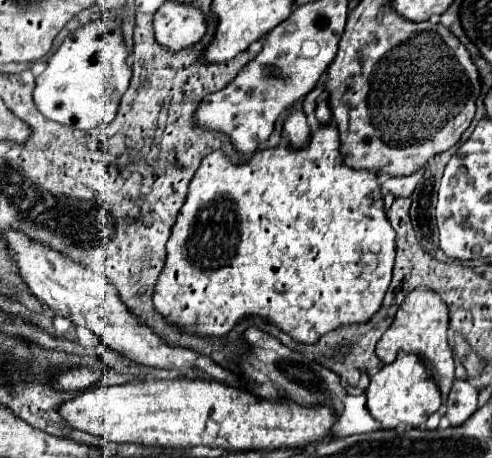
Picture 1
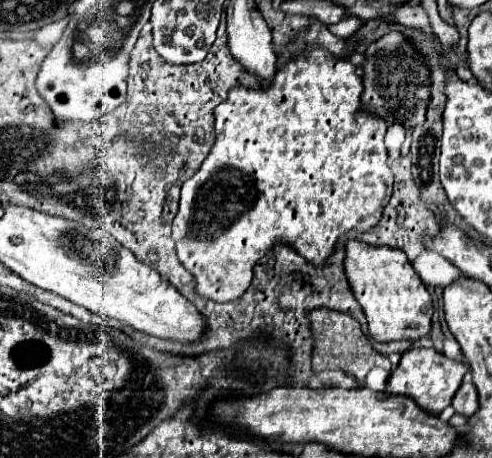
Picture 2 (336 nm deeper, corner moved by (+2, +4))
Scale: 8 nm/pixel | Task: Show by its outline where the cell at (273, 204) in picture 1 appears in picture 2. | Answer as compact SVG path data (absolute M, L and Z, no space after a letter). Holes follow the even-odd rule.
M312 49L304 57L290 61L286 67L282 67L276 73L276 79L270 87L266 89L246 89L246 87L234 87L228 97L214 109L216 117L216 143L212 145L208 157L204 159L202 167L182 185L182 195L180 195L180 209L174 217L172 225L172 241L176 243L176 255L180 263L194 275L196 279L196 293L200 297L212 299L216 303L226 303L238 299L248 285L252 283L252 271L254 265L276 245L276 243L286 243L290 245L296 253L300 253L308 263L312 265L326 265L328 259L334 255L338 239L348 233L348 231L358 231L366 233L376 223L380 221L380 215L384 213L384 207L392 195L392 171L388 167L388 155L384 147L384 135L386 135L386 123L378 119L374 113L360 111L360 91L362 89L362 77L358 73L358 67L354 67L346 59L334 59L326 49Z

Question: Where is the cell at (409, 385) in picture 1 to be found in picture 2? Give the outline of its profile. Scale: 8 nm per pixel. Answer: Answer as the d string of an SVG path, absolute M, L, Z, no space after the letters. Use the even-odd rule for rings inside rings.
M412 347L402 355L398 367L390 373L386 391L392 395L406 395L406 397L414 399L424 411L440 415L450 405L466 371L468 371L468 367L464 363L456 363L436 349Z

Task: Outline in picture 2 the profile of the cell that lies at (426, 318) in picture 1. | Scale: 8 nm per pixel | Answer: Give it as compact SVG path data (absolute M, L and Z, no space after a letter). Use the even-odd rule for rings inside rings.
M358 241L346 245L344 269L354 291L354 297L362 305L370 335L374 341L418 341L432 331L432 297L426 291L422 279L416 275L406 253L390 247L372 247Z

